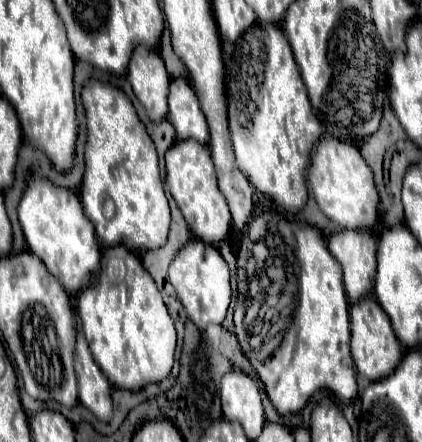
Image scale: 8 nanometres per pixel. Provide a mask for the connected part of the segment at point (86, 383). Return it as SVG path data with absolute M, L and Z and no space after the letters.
M81 327L75 331L75 373L79 387L79 401L101 421L111 419L111 383L95 363Z

